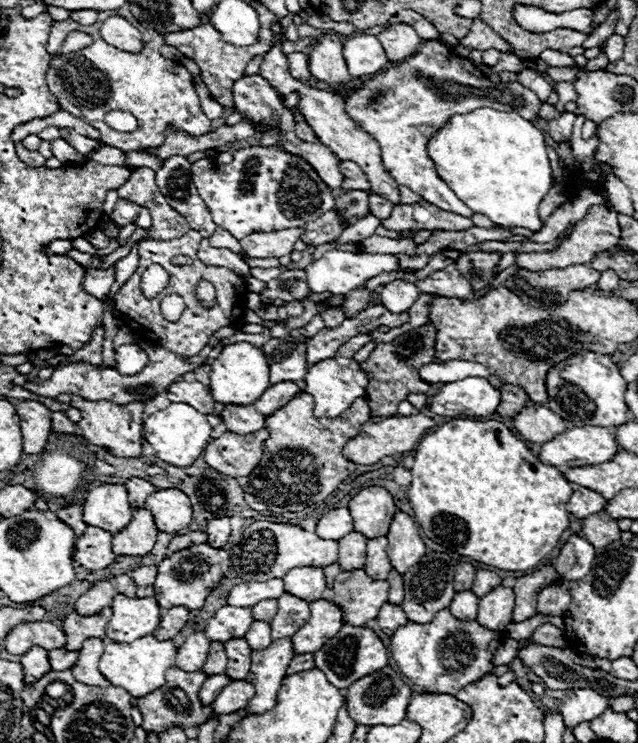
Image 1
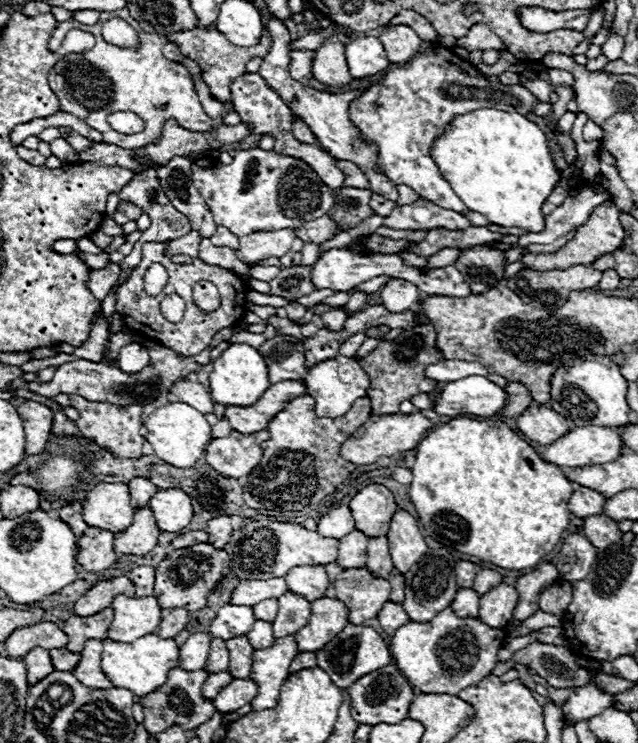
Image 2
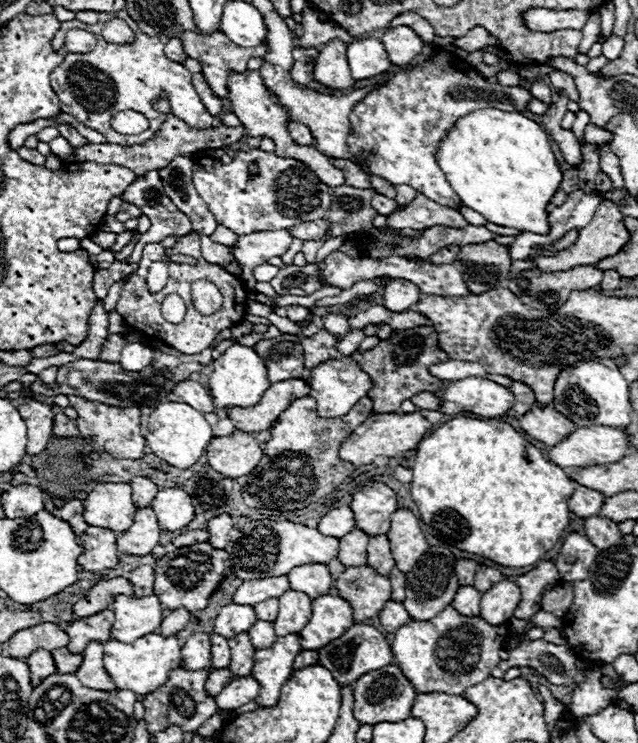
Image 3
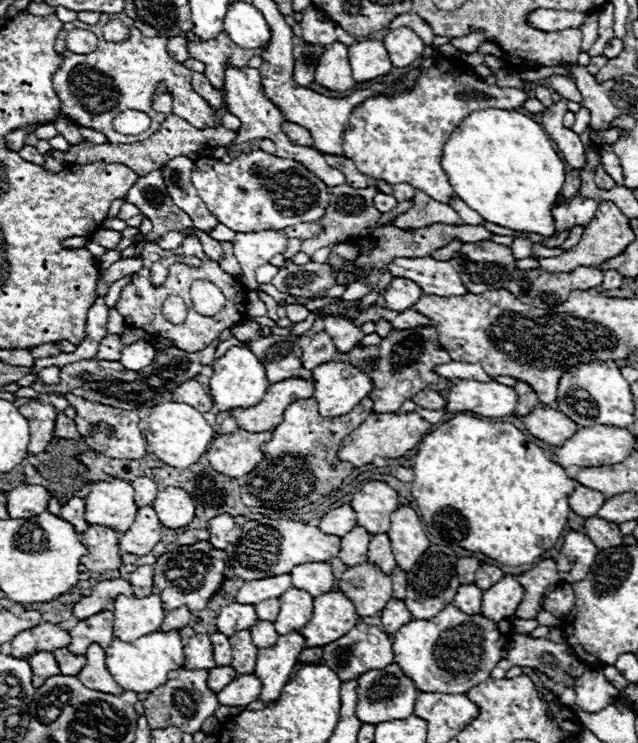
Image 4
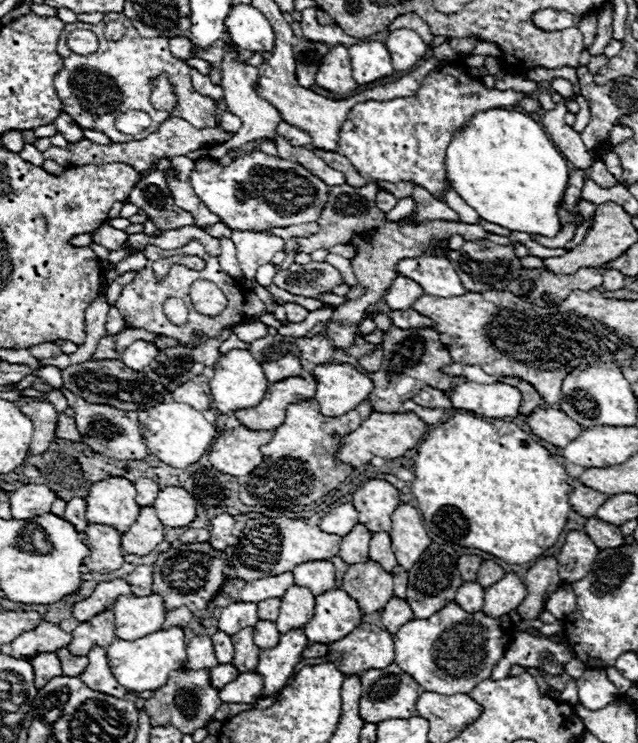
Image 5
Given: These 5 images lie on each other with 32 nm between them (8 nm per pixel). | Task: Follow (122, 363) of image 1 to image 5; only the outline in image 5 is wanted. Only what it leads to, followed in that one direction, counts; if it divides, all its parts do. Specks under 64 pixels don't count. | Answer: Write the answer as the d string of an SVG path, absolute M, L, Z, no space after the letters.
M136 340L134 344L130 344L124 354L122 354L122 362L124 366L132 368L132 370L142 370L144 366L148 366L158 354L158 348L146 340Z

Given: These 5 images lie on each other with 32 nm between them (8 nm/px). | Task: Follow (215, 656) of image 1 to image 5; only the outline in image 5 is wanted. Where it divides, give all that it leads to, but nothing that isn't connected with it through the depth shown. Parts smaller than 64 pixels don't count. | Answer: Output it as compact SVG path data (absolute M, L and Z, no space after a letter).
M216 632L212 636L212 644L214 644L214 652L216 652L218 664L230 664L232 658L234 658L234 646L232 646L230 636Z

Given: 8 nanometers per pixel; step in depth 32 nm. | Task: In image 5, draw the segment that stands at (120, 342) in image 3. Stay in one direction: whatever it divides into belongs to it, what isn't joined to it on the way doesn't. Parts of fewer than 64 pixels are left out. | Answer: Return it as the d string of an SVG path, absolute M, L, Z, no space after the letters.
M102 338L98 342L98 348L96 348L96 354L92 356L96 360L118 360L118 352L116 352L116 342L114 338Z

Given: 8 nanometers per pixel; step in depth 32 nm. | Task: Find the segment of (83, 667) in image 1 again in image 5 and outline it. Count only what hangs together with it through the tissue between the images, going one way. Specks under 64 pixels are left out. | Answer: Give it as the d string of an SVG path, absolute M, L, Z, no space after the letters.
M100 646L90 648L88 652L88 666L86 670L78 676L88 688L92 690L100 690L104 694L112 694L116 698L124 698L128 692L116 682L116 678L112 676L110 668L108 668L108 660L106 660L106 652Z

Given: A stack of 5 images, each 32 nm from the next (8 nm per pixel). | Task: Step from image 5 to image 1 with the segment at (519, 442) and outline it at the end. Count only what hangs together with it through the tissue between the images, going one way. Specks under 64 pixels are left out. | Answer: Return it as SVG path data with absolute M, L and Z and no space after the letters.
M452 418L450 422L446 422L444 426L440 426L436 432L428 434L416 448L416 456L414 456L414 466L410 468L412 474L412 482L408 486L406 498L414 510L416 522L420 526L420 530L424 532L424 536L428 536L430 540L434 540L436 544L442 544L444 548L460 554L460 556L468 556L476 562L500 568L500 570L508 570L508 572L526 572L526 570L534 570L558 544L562 532L568 528L568 512L566 512L566 504L572 496L572 488L570 482L564 482L564 476L550 464L540 464L540 460L530 452L530 448L526 448L526 444L522 440L518 440L502 422L496 420L486 420L486 422L478 422L478 420L464 420L464 418Z

